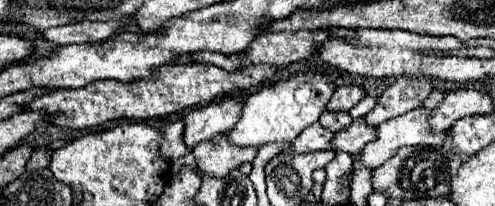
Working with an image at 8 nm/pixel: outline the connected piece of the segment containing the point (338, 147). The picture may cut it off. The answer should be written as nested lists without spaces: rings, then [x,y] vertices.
[[[360,117],[360,119],[354,119],[346,131],[338,131],[332,145],[334,145],[334,151],[346,151],[354,155],[374,139],[376,139],[376,127],[368,127],[366,119]]]

